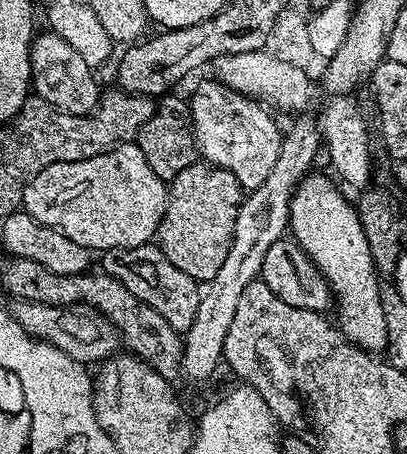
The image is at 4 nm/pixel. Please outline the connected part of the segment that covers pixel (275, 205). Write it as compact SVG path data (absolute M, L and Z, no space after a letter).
M298 116L294 127L282 135L280 156L276 160L272 172L255 190L243 197L242 207L236 216L236 228L232 248L224 260L220 272L212 276L210 283L201 291L202 299L196 310L196 320L192 320L192 328L184 334L184 370L196 381L202 382L214 374L214 369L223 365L222 349L228 336L228 328L232 328L232 316L236 316L236 308L240 304L240 296L248 284L259 281L264 255L268 248L276 244L288 230L290 225L290 201L298 183L311 173L314 157L320 154L320 130L310 116Z

